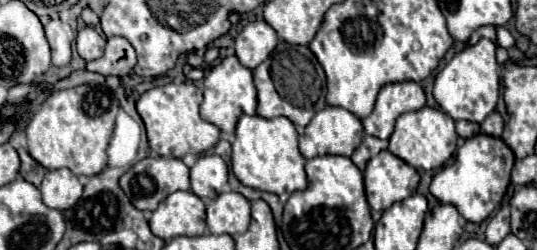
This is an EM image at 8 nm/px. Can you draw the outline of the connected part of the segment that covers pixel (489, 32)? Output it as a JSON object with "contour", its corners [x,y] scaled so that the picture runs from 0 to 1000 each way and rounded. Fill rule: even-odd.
{"contour":[[[899,104],[899,112],[888,112],[888,120],[881,128],[881,144],[873,152],[870,176],[885,176],[888,152],[911,152],[914,168],[926,168],[926,128],[922,128],[922,120],[926,120],[922,104]]]}

